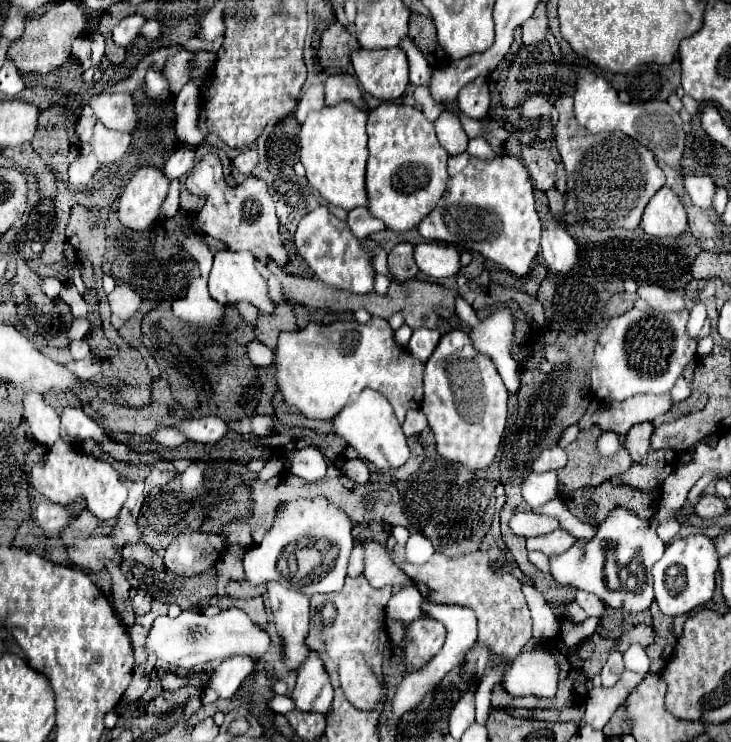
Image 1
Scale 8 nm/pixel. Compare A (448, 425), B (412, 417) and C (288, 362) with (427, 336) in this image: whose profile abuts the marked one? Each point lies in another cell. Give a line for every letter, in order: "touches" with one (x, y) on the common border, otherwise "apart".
A: touches (434, 349)
B: apart
C: touches (414, 357)

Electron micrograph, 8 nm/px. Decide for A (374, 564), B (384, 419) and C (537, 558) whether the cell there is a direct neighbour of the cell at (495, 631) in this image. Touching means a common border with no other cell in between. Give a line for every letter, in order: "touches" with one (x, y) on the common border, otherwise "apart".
A: touches (398, 565)
B: apart
C: apart

